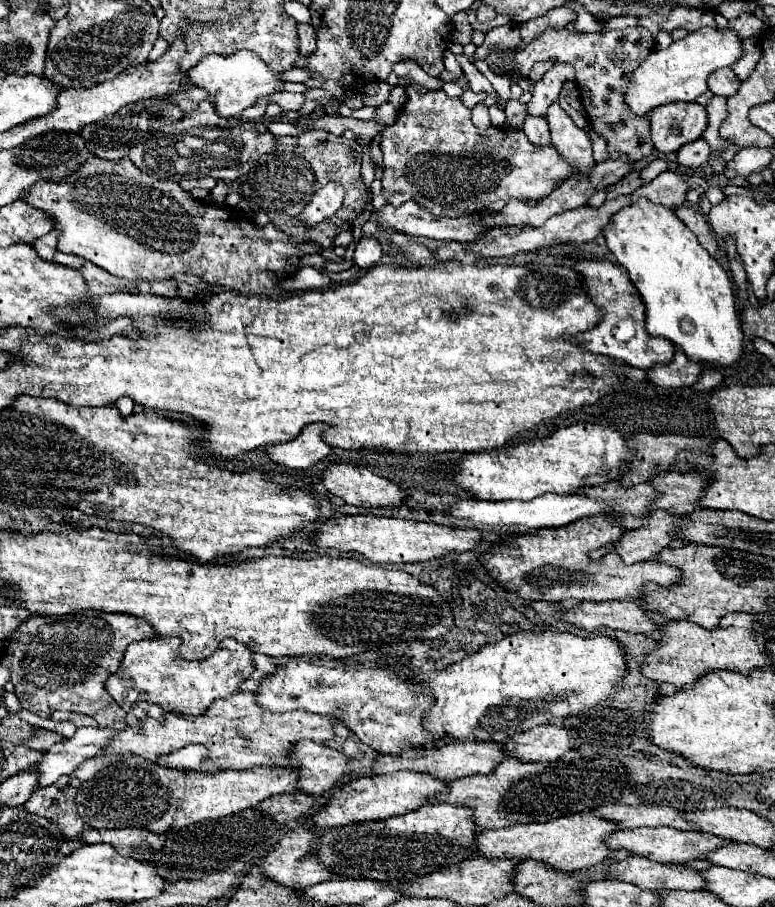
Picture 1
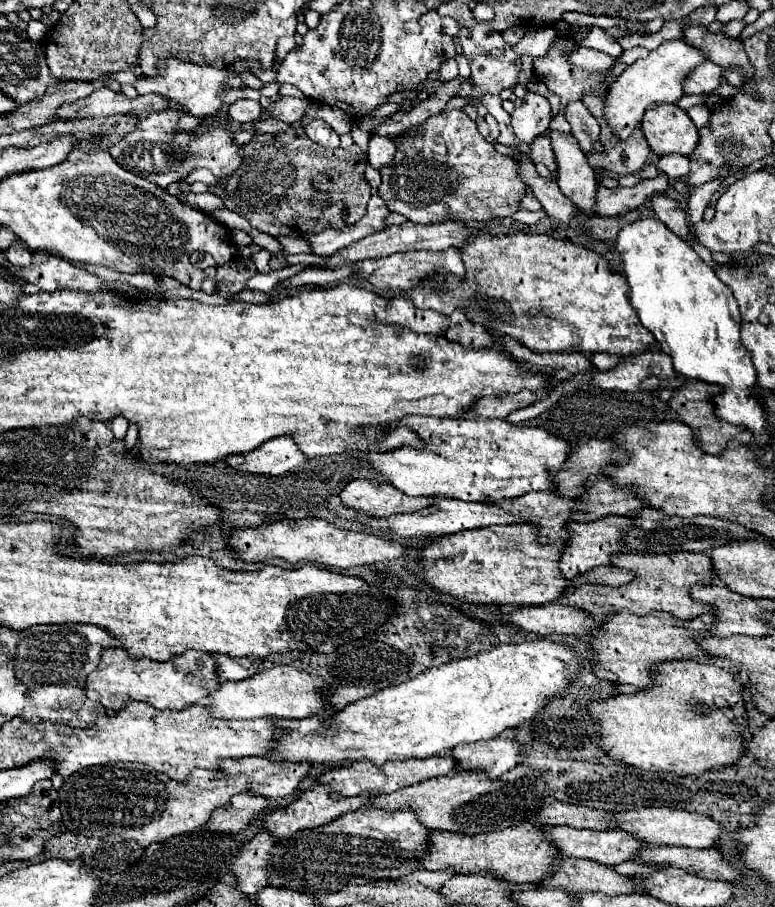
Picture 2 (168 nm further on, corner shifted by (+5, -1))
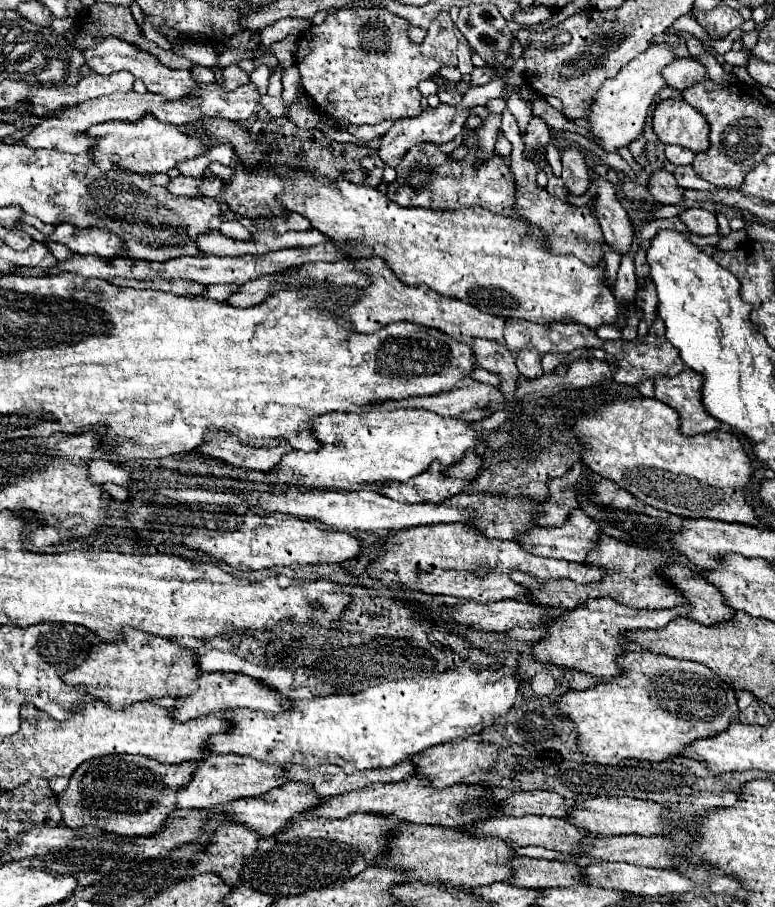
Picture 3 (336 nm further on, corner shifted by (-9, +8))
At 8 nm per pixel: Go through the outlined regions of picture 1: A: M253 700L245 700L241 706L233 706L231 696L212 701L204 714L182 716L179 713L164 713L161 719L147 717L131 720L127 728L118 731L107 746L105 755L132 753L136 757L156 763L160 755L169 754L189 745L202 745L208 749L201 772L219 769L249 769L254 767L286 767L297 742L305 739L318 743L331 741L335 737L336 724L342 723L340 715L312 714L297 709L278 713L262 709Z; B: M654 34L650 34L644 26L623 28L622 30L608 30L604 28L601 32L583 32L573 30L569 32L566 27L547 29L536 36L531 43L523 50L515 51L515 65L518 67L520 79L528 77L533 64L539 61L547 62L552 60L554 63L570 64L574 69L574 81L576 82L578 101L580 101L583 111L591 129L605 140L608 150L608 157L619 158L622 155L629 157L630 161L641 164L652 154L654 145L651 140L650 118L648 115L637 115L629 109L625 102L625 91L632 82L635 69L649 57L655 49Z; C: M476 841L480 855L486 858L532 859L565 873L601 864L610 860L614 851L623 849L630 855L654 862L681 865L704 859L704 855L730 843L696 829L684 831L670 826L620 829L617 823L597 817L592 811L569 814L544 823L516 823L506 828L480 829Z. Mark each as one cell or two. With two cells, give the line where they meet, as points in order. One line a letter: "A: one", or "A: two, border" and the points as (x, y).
A: one
B: one
C: two, border (619, 830), (615, 831), (605, 840), (605, 843), (612, 852)

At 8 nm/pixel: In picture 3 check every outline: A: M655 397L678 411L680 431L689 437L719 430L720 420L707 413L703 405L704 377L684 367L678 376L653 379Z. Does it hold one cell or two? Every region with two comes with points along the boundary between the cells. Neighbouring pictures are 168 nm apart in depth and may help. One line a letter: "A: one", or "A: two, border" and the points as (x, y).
A: one

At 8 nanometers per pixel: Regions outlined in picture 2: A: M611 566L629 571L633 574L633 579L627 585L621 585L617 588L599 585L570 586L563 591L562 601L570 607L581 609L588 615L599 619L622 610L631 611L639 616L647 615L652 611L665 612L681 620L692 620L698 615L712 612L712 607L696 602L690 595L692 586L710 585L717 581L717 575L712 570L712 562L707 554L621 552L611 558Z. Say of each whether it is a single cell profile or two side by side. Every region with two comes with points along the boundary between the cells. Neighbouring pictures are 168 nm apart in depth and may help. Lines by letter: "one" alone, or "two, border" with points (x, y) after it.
A: one

